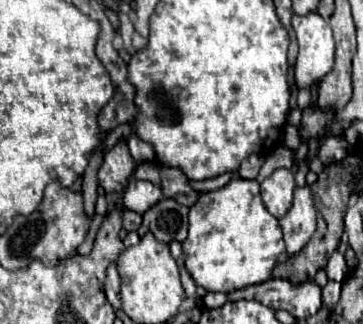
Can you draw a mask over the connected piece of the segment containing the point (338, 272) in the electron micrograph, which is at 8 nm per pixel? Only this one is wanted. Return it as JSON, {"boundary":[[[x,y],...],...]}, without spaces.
{"boundary":[[[335,251],[331,257],[329,257],[329,263],[327,263],[327,267],[325,267],[325,273],[329,279],[333,279],[333,281],[343,281],[345,279],[345,275],[347,275],[347,265],[345,265],[345,257],[339,253],[339,251]]]}

